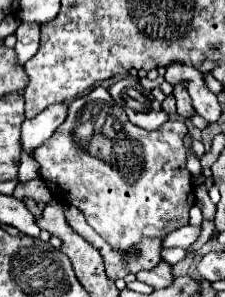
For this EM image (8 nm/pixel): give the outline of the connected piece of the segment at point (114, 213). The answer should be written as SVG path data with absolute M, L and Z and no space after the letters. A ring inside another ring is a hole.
M98 86L90 94L76 98L68 104L68 116L64 124L54 132L50 140L46 140L40 148L34 150L34 158L40 164L40 176L44 178L50 192L62 194L64 202L76 206L86 216L86 222L114 250L122 252L138 244L142 238L164 238L172 230L190 224L188 212L194 206L194 188L192 176L186 170L186 134L188 128L180 120L170 120L164 124L164 128L158 128L154 132L134 126L128 120L126 112L114 104L108 88ZM98 156L132 156L132 160L128 158L124 164L122 160L108 162Z

